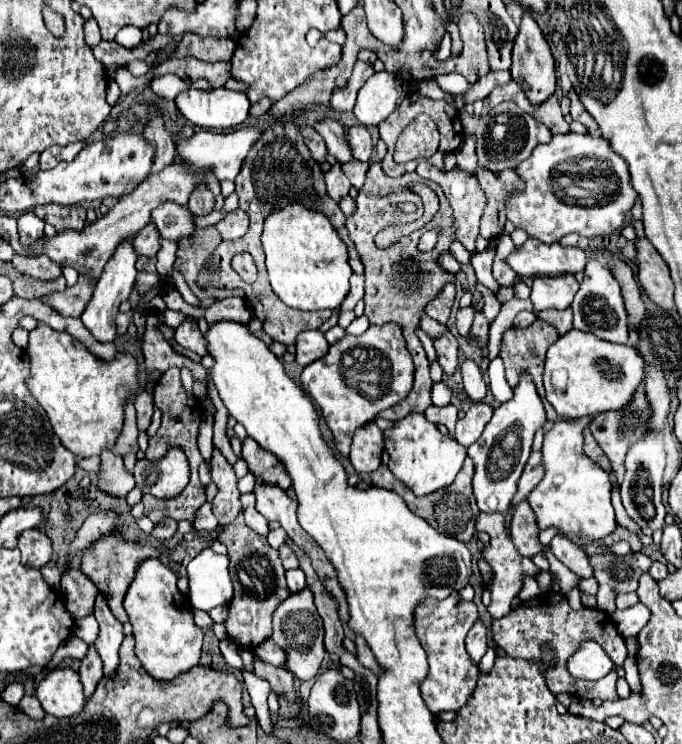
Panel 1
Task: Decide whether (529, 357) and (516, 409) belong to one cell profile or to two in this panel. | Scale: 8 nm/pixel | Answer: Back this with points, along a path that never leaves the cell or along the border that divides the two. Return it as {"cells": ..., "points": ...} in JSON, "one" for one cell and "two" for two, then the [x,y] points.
{"cells":"two","points":[[514,388],[518,386],[521,374],[528,374],[532,378],[536,391],[542,400],[547,421]]}

